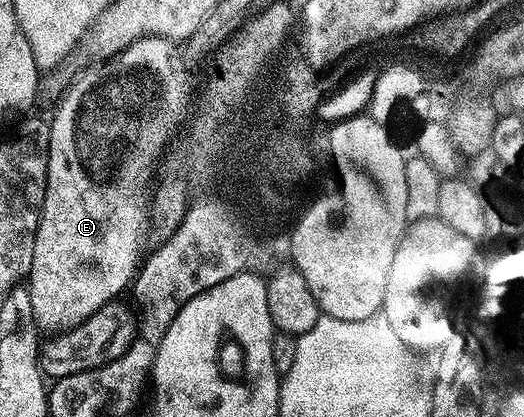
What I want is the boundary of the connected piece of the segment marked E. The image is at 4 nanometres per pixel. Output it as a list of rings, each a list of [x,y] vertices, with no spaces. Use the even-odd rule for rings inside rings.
[[[139,37],[130,43],[120,53],[101,60],[100,65],[92,65],[84,69],[68,85],[56,114],[50,117],[52,130],[50,131],[50,151],[48,152],[48,178],[46,179],[46,199],[42,203],[38,231],[34,239],[34,259],[26,278],[26,288],[30,295],[30,307],[36,320],[37,329],[48,335],[64,332],[81,325],[90,315],[94,315],[103,305],[111,305],[124,288],[133,284],[145,256],[144,244],[149,244],[149,209],[152,203],[154,178],[158,173],[158,166],[165,156],[164,148],[168,140],[176,133],[176,128],[184,121],[188,113],[188,100],[192,97],[192,81],[188,78],[189,62],[186,60],[181,46],[174,41],[167,41],[164,37]]]

